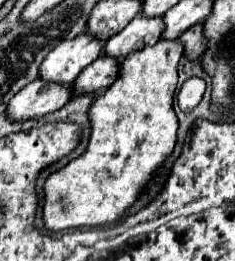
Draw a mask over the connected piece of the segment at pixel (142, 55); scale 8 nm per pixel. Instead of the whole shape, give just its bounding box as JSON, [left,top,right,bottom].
[42,40,182,232]

